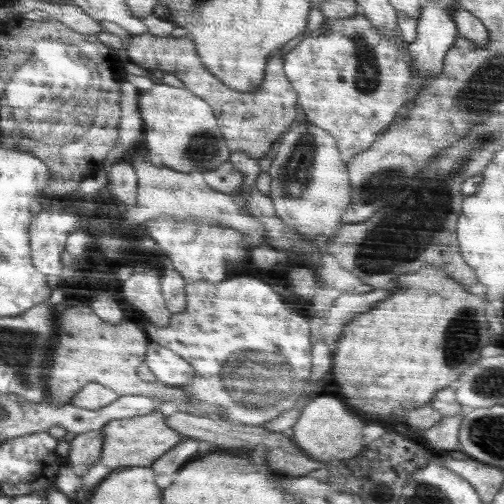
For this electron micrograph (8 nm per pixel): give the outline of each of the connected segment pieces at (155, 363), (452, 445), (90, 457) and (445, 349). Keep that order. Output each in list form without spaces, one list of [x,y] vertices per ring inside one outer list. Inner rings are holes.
[[[152,342],[149,357],[146,360],[151,371],[159,378],[159,383],[184,386],[198,378],[198,372],[188,360],[169,347]]]
[[[465,409],[460,414],[456,414],[456,416],[442,415],[440,422],[436,422],[434,427],[425,431],[425,440],[430,444],[428,450],[436,450],[436,452],[440,452],[440,450],[444,450],[444,452],[456,450],[459,447],[458,437],[462,418],[464,418],[467,411]]]
[[[104,429],[91,430],[89,433],[78,434],[71,442],[69,458],[75,464],[74,473],[83,477],[88,473],[87,468],[96,463],[104,452],[106,433]]]
[[[426,268],[418,274],[408,274],[398,280],[400,288],[394,290],[390,298],[380,302],[368,312],[359,312],[346,323],[339,340],[336,352],[332,356],[332,369],[335,384],[340,386],[342,394],[350,408],[358,410],[364,418],[386,420],[398,418],[398,408],[412,408],[430,405],[436,392],[455,384],[480,356],[480,348],[490,344],[486,330],[486,312],[482,300],[464,292],[462,284],[446,278],[442,270]],[[426,294],[436,294],[446,300],[426,300]]]

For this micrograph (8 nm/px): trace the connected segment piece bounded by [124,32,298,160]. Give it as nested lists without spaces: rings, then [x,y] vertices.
[[[150,32],[138,36],[130,35],[124,44],[131,61],[148,70],[158,68],[178,76],[194,94],[206,98],[214,106],[214,110],[220,110],[222,114],[218,114],[218,122],[233,152],[242,150],[248,154],[248,158],[260,160],[270,150],[275,151],[281,137],[289,133],[290,126],[294,126],[292,122],[296,118],[298,97],[297,91],[292,88],[293,85],[285,74],[282,55],[274,54],[269,58],[270,70],[266,70],[266,82],[262,82],[262,86],[254,94],[240,94],[238,90],[232,90],[226,83],[220,82],[204,66],[196,46],[198,46],[196,40],[183,32],[168,37],[156,36]]]

